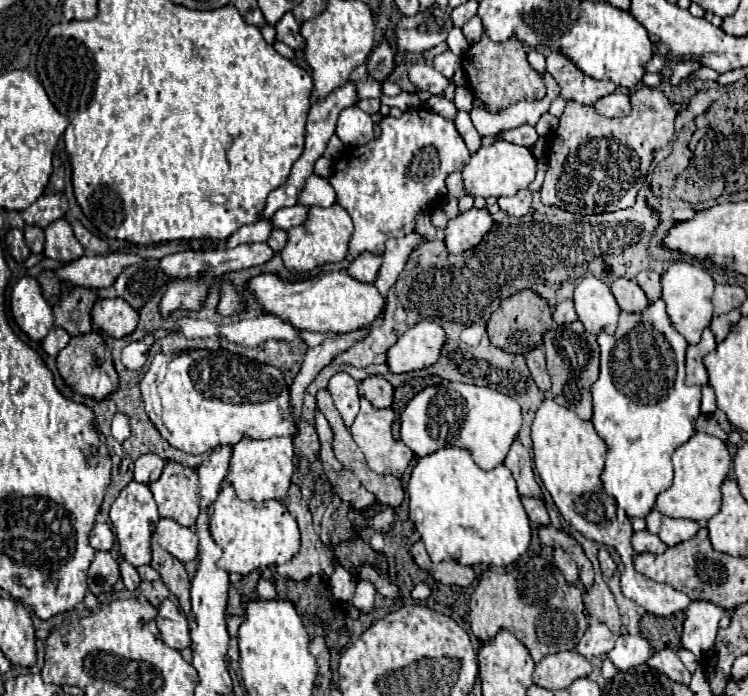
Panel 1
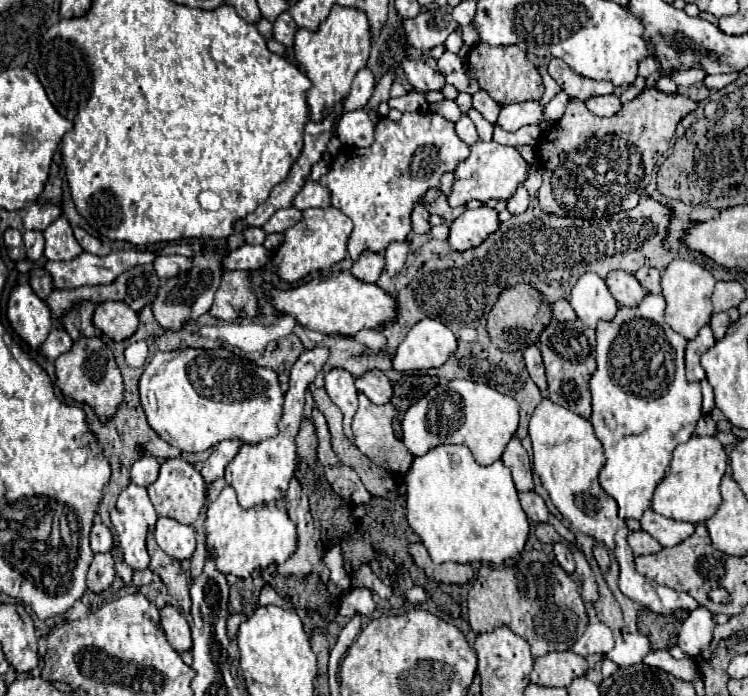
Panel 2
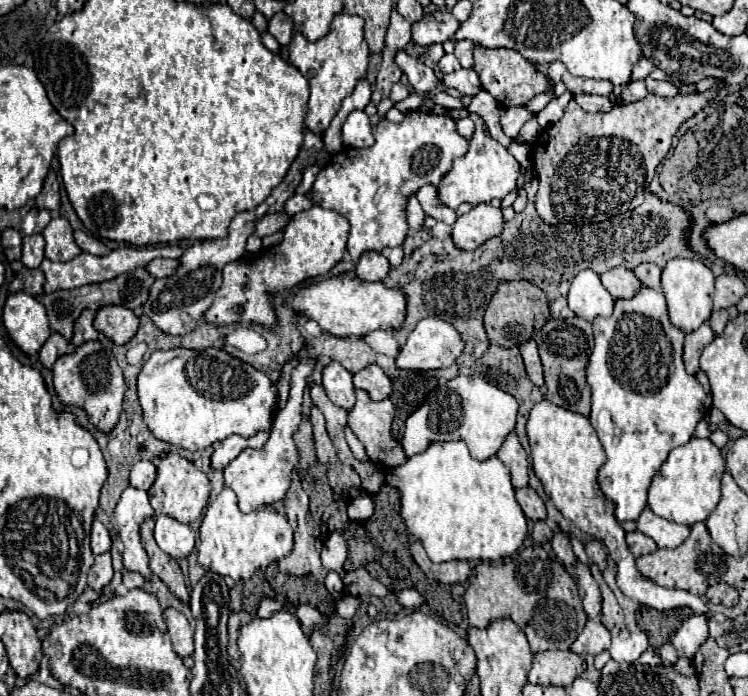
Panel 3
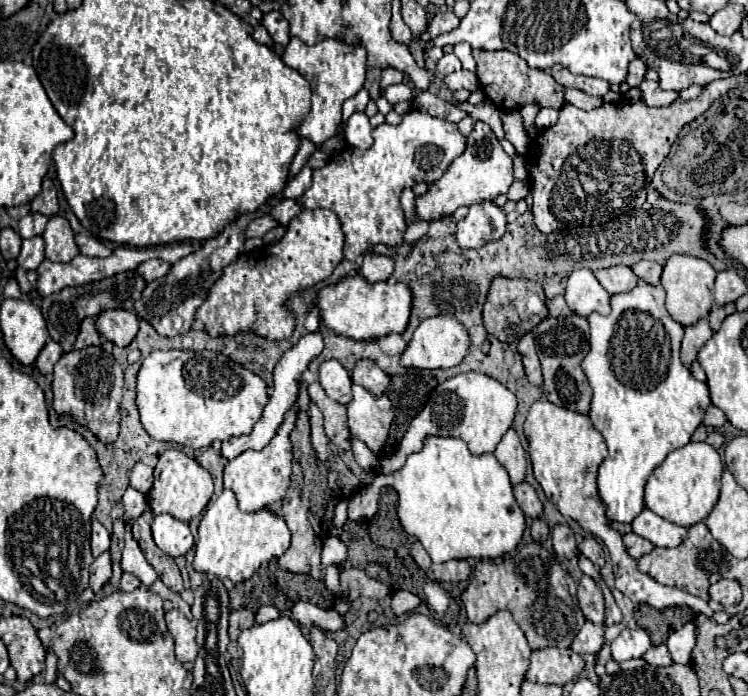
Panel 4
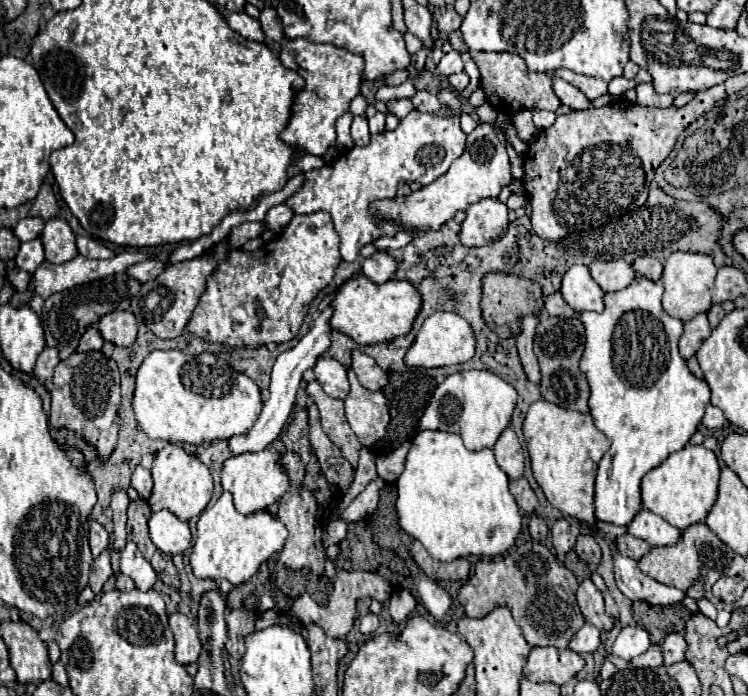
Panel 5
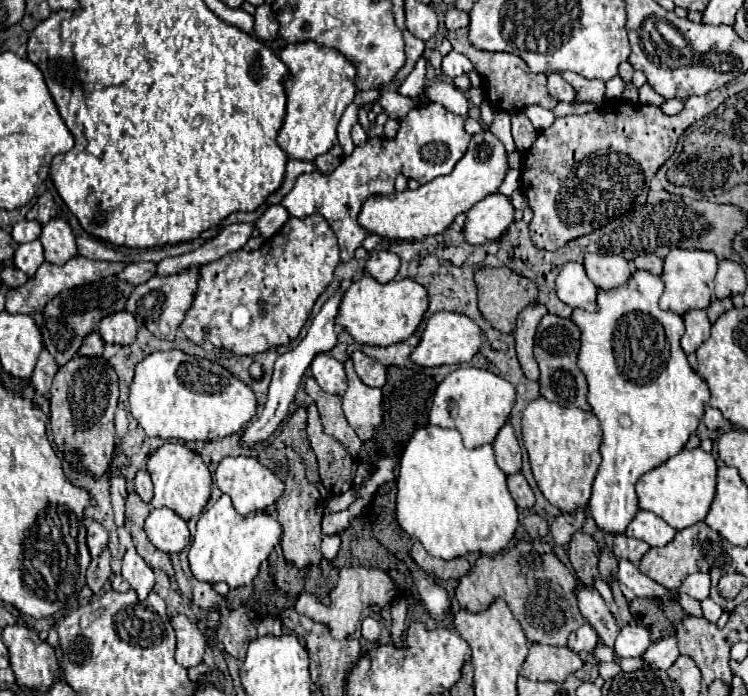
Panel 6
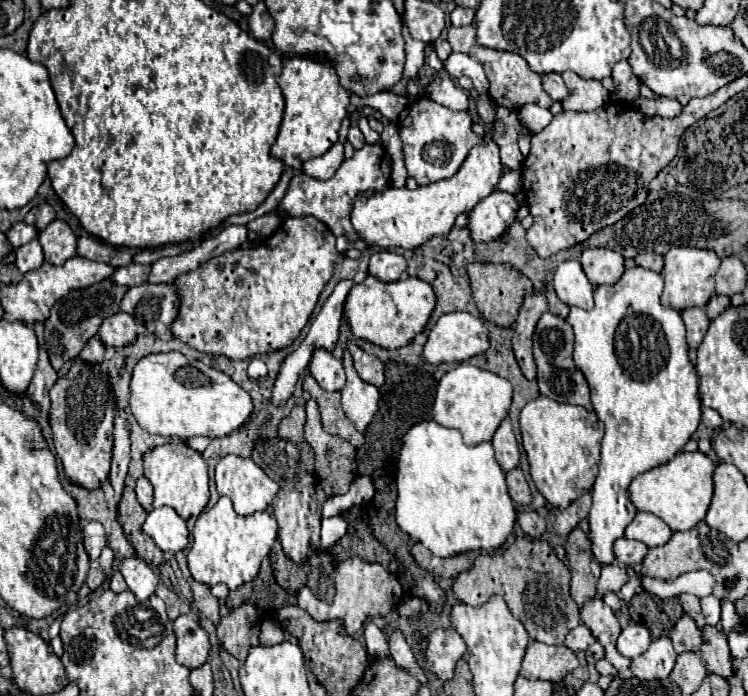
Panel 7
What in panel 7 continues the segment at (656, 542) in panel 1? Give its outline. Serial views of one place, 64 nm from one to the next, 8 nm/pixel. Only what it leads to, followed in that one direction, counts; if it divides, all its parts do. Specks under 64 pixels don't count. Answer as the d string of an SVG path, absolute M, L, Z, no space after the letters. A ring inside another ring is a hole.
M618 538L614 542L614 554L616 554L618 562L622 562L626 566L640 566L646 552L648 552L648 546L644 542L638 542L638 540Z

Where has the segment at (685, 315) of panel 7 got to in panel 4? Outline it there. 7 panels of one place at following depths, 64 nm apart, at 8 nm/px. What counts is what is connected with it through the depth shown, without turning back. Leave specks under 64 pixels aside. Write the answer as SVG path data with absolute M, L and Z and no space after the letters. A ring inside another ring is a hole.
M702 318L696 326L686 328L686 336L682 340L682 362L686 368L692 366L692 362L696 360L698 350L712 338L712 330L708 326L708 320Z

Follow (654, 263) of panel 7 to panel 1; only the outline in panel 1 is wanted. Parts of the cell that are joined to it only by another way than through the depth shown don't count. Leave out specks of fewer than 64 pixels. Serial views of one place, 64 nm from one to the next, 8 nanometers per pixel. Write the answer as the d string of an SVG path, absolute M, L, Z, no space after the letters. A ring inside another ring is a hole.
M642 270L636 276L638 286L644 290L644 294L648 296L648 300L658 300L660 298L660 274L654 270Z

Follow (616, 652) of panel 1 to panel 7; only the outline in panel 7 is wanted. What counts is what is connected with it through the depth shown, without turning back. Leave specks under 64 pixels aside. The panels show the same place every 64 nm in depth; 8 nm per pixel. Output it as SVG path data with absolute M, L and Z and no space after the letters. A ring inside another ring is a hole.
M632 622L632 624L628 624L628 626L622 630L622 634L618 636L616 648L618 648L618 652L620 652L622 656L626 656L626 658L636 658L636 656L640 656L640 654L644 654L644 652L648 650L650 642L652 642L650 630L648 630L646 626L642 626L642 624L634 624L634 622Z

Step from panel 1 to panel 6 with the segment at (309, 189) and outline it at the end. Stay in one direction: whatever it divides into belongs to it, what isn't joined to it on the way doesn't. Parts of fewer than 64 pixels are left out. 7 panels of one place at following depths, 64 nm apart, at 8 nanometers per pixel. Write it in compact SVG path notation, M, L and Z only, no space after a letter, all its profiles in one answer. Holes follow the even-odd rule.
M272 204L256 222L256 228L264 238L272 238L288 222L288 218L288 210L282 204Z

